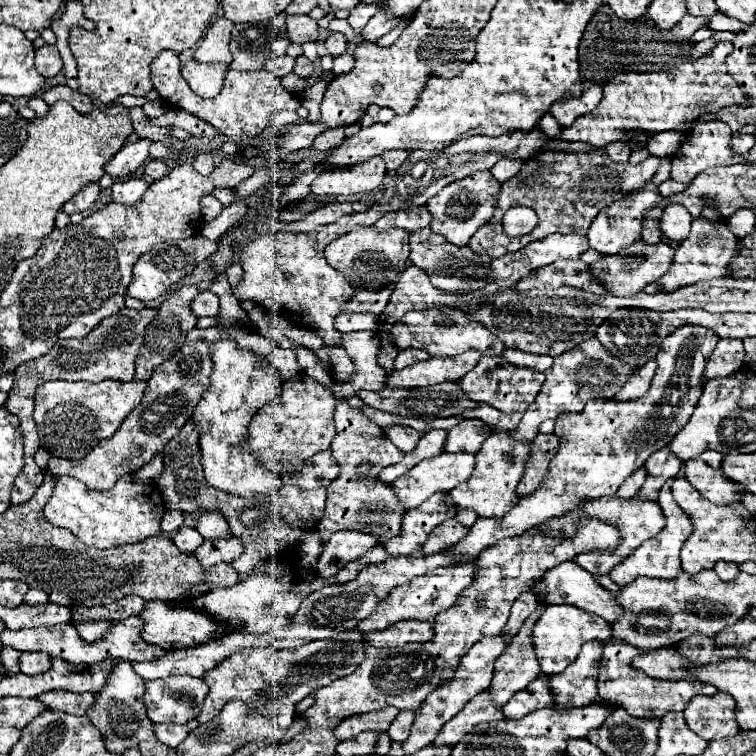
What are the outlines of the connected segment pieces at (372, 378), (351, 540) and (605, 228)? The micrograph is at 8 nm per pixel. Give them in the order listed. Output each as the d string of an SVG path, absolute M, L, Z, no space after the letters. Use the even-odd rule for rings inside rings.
M349 332L343 334L343 348L355 362L355 374L345 384L335 384L335 398L355 396L357 390L379 390L387 374L377 366L377 334L375 332Z
M343 530L331 536L323 546L317 562L317 572L321 576L337 574L347 562L361 558L369 548L379 544L379 540L360 531Z
M649 182L641 190L635 190L633 194L627 194L623 200L617 200L611 206L603 208L589 226L589 232L587 232L589 246L601 254L617 254L617 252L621 252L623 246L635 242L635 240L641 240L643 214L651 208L657 208L661 204L661 200L663 200L663 196L659 194L657 186L653 182Z

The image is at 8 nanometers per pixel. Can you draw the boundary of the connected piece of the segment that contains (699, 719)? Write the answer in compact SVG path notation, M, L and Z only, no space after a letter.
M717 692L715 696L693 696L683 714L689 728L707 742L713 738L731 738L739 730L735 722L735 702L731 694L725 692Z

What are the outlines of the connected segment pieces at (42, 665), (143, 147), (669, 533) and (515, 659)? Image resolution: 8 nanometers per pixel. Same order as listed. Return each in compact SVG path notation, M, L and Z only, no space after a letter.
M21 652L19 658L19 668L23 674L41 674L47 672L51 666L51 656L49 654L25 654Z
M139 138L133 144L125 144L111 158L111 162L105 166L105 172L111 174L113 178L123 178L123 176L133 174L143 162L147 162L147 158L149 158L149 146L151 146L151 140L147 140L147 138L143 138L143 140Z
M665 484L659 492L659 506L667 518L665 528L651 540L643 542L633 554L629 554L629 558L625 558L625 562L617 564L611 572L609 578L619 584L619 586L627 586L629 582L633 582L639 576L647 576L647 578L677 578L677 574L681 574L681 564L679 564L679 550L683 546L683 542L689 538L693 526L689 522L689 516L683 514L683 510L677 506L677 502L671 496L671 488L669 484Z
M535 610L531 618L525 620L519 634L513 636L513 642L507 646L507 650L497 658L493 682L487 690L487 694L493 698L497 708L503 708L505 702L517 692L523 690L533 678L541 674L533 642L531 642L531 628L541 616L541 610Z

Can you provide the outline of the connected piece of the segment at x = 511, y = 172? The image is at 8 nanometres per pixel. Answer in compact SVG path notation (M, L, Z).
M501 160L501 162L497 162L497 164L491 168L491 174L493 174L499 182L505 182L505 180L513 178L515 174L519 174L519 170L521 170L523 164L525 164L525 160L517 160L517 162Z

